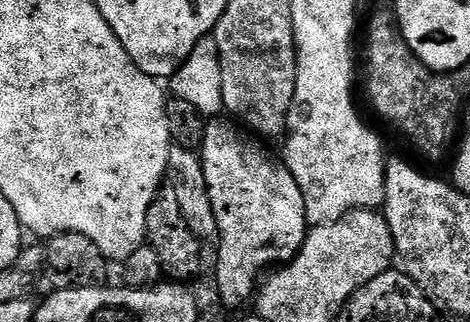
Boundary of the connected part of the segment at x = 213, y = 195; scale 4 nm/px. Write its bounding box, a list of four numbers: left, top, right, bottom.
[198,116,310,306]

